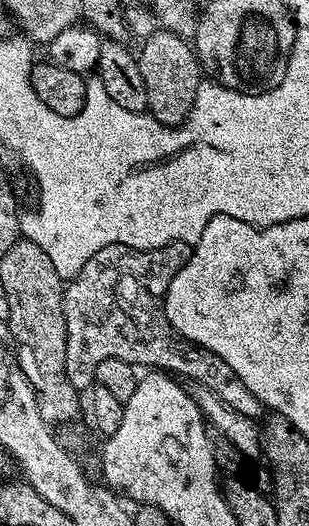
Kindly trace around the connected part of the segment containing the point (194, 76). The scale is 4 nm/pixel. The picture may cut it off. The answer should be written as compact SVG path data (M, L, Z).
M161 28L155 31L143 44L142 51L137 51L136 57L140 64L140 76L144 76L144 88L148 92L149 113L166 126L175 127L186 119L186 113L192 108L204 71L193 45L183 35Z

